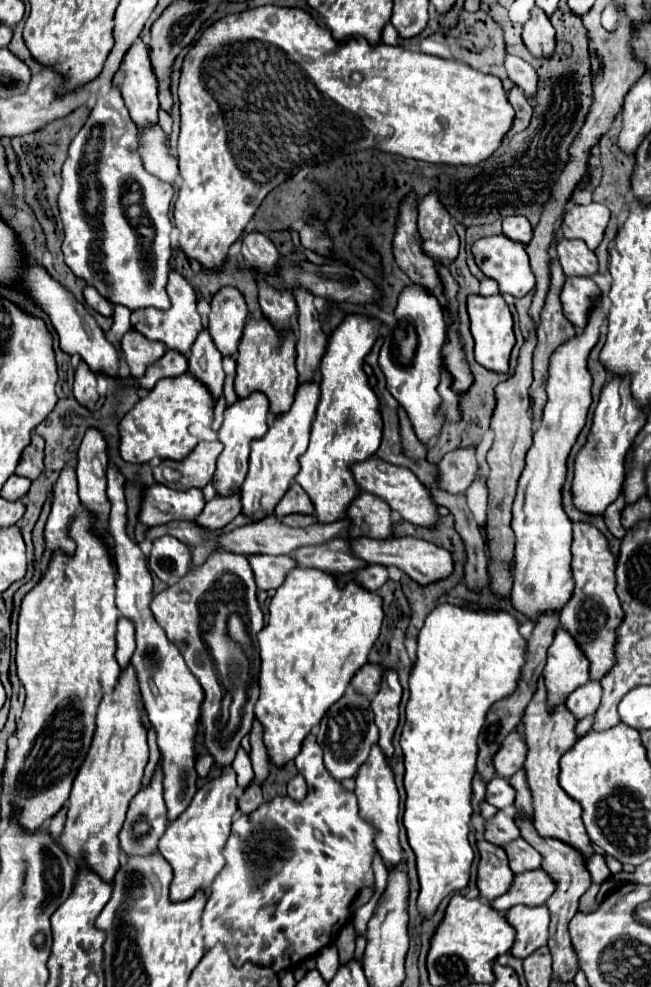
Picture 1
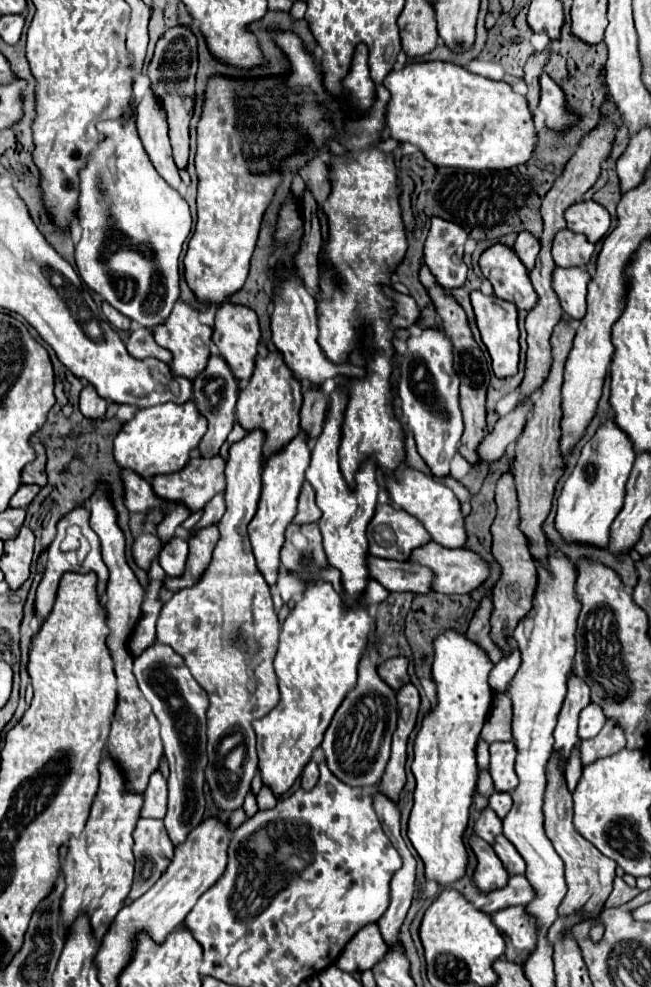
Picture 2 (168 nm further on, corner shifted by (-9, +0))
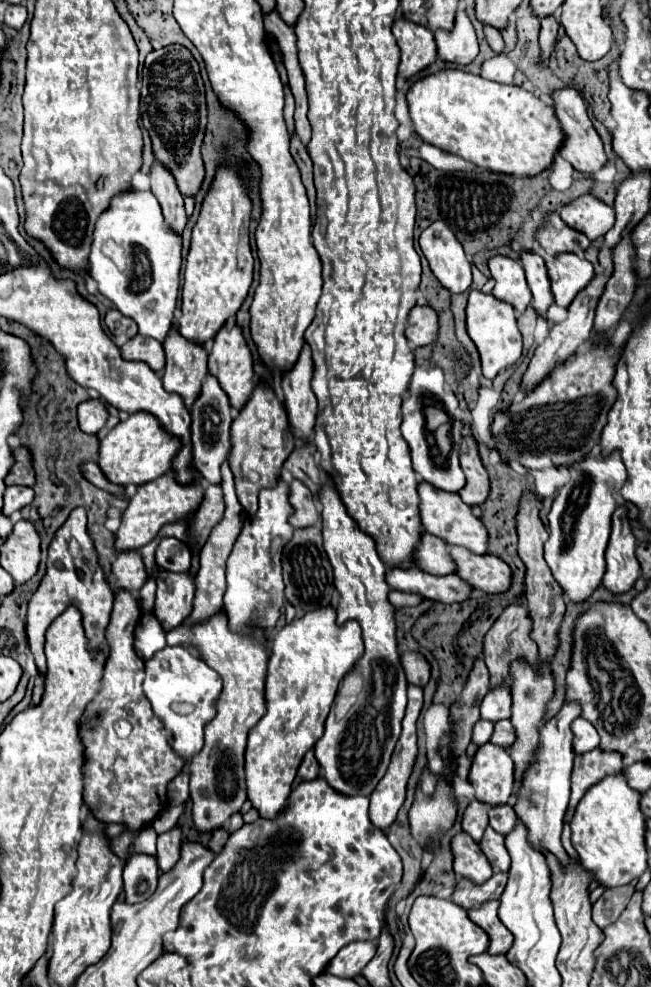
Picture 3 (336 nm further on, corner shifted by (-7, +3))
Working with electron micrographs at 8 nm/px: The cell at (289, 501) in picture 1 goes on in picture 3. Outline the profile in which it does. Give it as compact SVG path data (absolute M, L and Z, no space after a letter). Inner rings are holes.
M291 480L291 484L289 484L289 504L293 506L293 514L289 516L289 524L293 528L309 528L319 520L315 498L303 482Z

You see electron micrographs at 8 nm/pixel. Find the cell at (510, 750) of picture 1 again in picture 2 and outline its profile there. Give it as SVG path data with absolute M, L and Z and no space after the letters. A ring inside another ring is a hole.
M499 741L491 743L491 767L489 773L493 777L495 789L497 791L513 791L519 783L517 773L515 773L515 759L517 759L517 749L513 741Z

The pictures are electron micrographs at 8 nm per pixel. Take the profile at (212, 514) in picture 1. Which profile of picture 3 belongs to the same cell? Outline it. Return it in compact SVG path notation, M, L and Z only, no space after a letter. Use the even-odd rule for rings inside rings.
M159 570L157 576L157 600L155 600L155 618L161 628L173 630L179 622L185 622L191 614L195 596L195 580L185 574L173 574Z

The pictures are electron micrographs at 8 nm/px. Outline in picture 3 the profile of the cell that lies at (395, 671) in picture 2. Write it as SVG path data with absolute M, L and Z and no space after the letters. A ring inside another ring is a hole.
M407 652L407 654L401 656L401 662L403 662L403 668L405 668L409 684L425 686L429 682L431 666L429 666L429 662L427 662L427 658L423 654L419 654L419 652Z

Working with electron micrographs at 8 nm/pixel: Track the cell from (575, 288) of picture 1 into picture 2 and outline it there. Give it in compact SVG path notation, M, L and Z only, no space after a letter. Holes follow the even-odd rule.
M557 267L553 273L553 287L559 295L561 307L565 315L573 321L579 321L585 315L585 297L591 275L583 269L561 269Z

